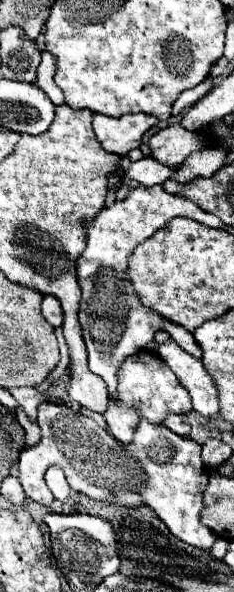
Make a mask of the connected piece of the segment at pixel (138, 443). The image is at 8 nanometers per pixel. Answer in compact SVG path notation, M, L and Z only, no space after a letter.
M43 403L37 413L37 425L41 427L41 441L35 447L21 451L17 461L19 481L29 499L45 507L51 506L52 495L48 495L44 477L51 465L57 465L63 469L73 491L109 505L147 505L181 541L199 549L209 549L213 545L213 531L199 519L201 497L209 483L209 473L201 461L201 445L197 441L175 435L165 425L151 425L143 419L135 431L133 443L125 445L123 451L115 451L111 467L87 467L85 445L77 445L77 435L69 435L69 415L65 415L65 405Z

